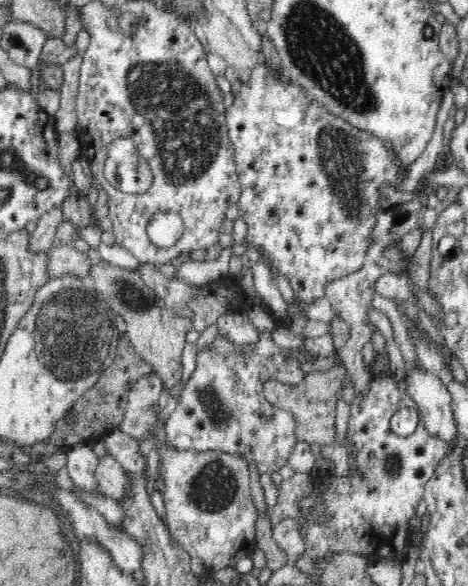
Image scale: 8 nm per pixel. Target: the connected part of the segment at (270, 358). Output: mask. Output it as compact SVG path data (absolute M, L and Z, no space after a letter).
M214 332L211 347L199 349L196 355L197 368L184 386L180 394L180 400L166 421L167 444L179 450L193 450L204 452L227 452L237 454L244 458L245 455L255 461L260 474L279 471L283 465L287 465L288 457L296 446L298 439L295 437L295 420L290 411L271 405L265 399L263 384L269 380L279 380L291 385L300 384L304 375L301 371L299 359L287 360L287 354L291 349L285 350L273 342L271 333L259 333L258 342L254 346L233 344L227 342Z

